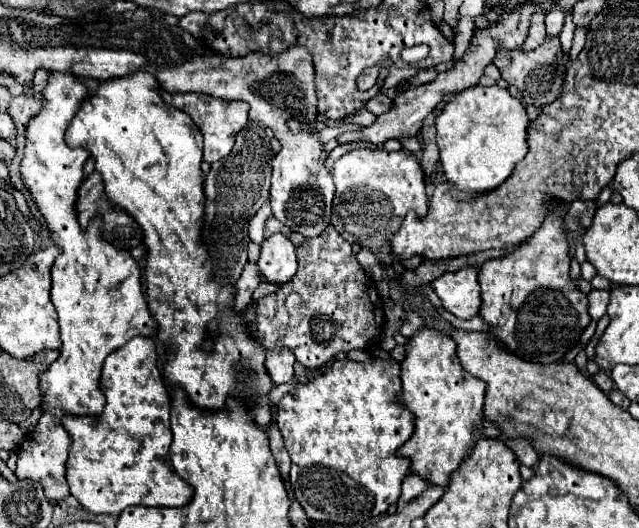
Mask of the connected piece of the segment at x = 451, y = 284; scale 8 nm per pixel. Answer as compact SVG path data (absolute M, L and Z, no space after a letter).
M464 267L460 271L446 271L432 281L436 295L440 297L446 311L458 319L472 319L480 313L480 291L476 281L478 269Z

